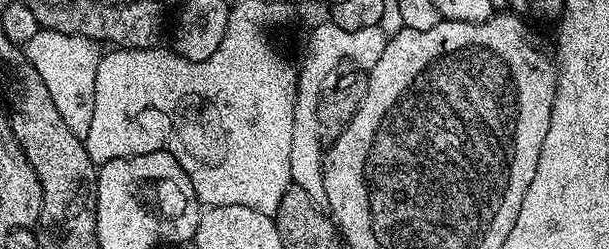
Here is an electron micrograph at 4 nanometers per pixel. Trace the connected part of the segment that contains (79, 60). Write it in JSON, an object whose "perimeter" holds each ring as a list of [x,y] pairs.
{"perimeter":[[[38,31],[35,39],[25,42],[23,48],[25,58],[33,64],[35,71],[39,71],[39,79],[43,79],[43,87],[47,87],[59,115],[63,115],[63,123],[67,123],[76,137],[84,139],[87,131],[91,131],[91,111],[95,107],[95,71],[99,71],[102,46],[86,37]]]}

